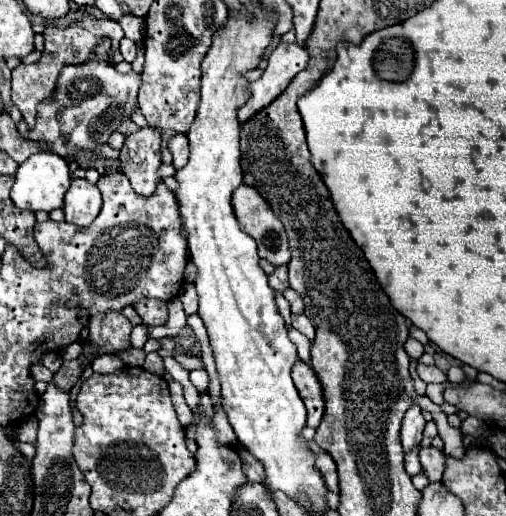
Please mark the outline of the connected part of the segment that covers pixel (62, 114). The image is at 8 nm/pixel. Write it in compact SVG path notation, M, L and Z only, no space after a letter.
M98 57L80 66L63 68L62 76L58 80L58 92L54 92L54 100L50 100L50 104L42 104L42 108L38 110L36 128L28 130L24 120L20 122L18 130L22 138L50 144L52 150L62 158L74 158L78 148L92 150L98 144L106 144L108 136L118 130L124 120L130 120L132 112L138 108L136 96L142 84L142 74L133 70L121 74L110 65L108 61Z

